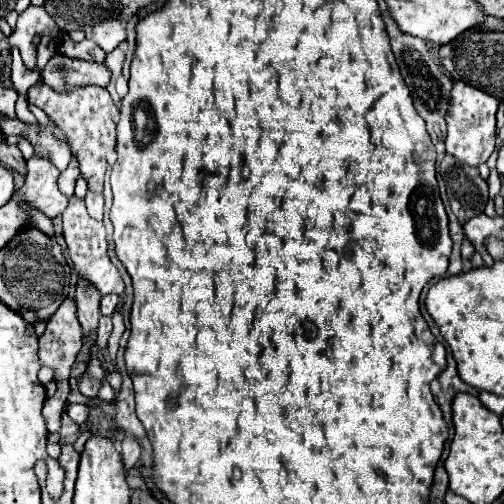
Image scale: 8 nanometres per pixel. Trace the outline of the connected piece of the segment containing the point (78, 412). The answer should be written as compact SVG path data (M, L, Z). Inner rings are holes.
M70 404L68 410L66 410L66 414L70 416L72 422L84 424L86 418L88 418L88 406L84 406L84 404Z

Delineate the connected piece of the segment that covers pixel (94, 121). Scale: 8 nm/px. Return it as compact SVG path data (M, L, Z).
M34 86L28 90L28 102L42 108L64 130L72 152L78 156L80 172L88 180L88 188L94 192L102 192L104 174L108 166L106 152L116 144L114 114L118 114L118 108L114 106L108 90L102 86L86 86L60 94L52 92L50 86Z

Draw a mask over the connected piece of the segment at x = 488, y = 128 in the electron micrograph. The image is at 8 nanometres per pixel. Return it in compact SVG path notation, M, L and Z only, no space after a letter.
M454 82L450 96L450 112L446 112L446 124L448 124L446 152L454 156L458 162L468 166L484 164L496 150L496 112L498 112L498 100L494 96L470 84Z

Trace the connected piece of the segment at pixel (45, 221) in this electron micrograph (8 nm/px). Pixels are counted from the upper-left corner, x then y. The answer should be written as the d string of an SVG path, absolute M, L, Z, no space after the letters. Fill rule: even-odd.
M34 212L34 226L38 226L44 234L54 236L54 228L52 228L52 220L48 216L42 216L42 212Z

